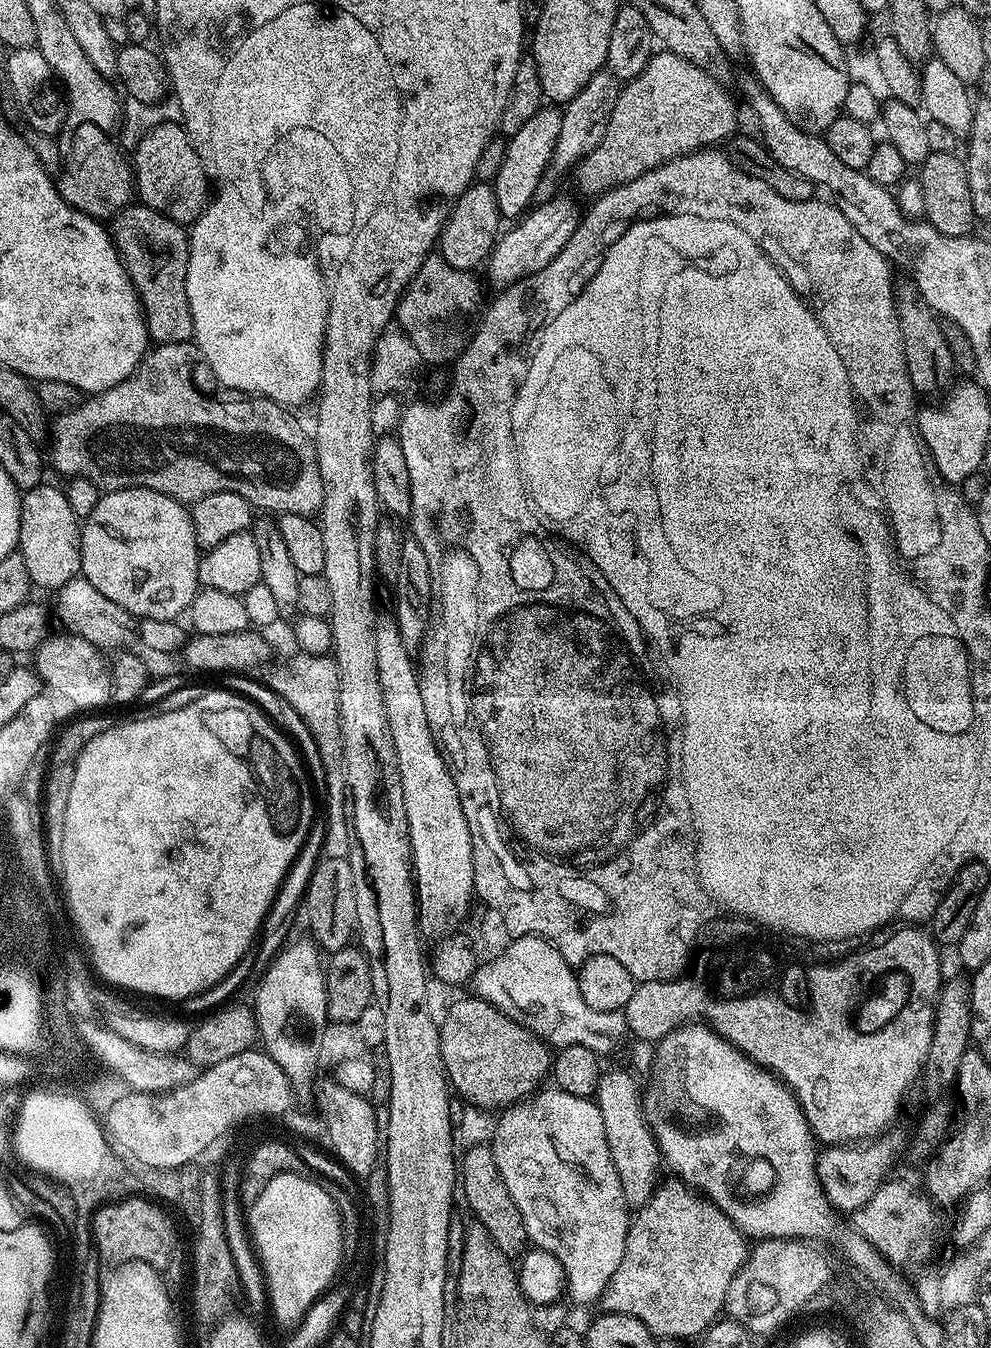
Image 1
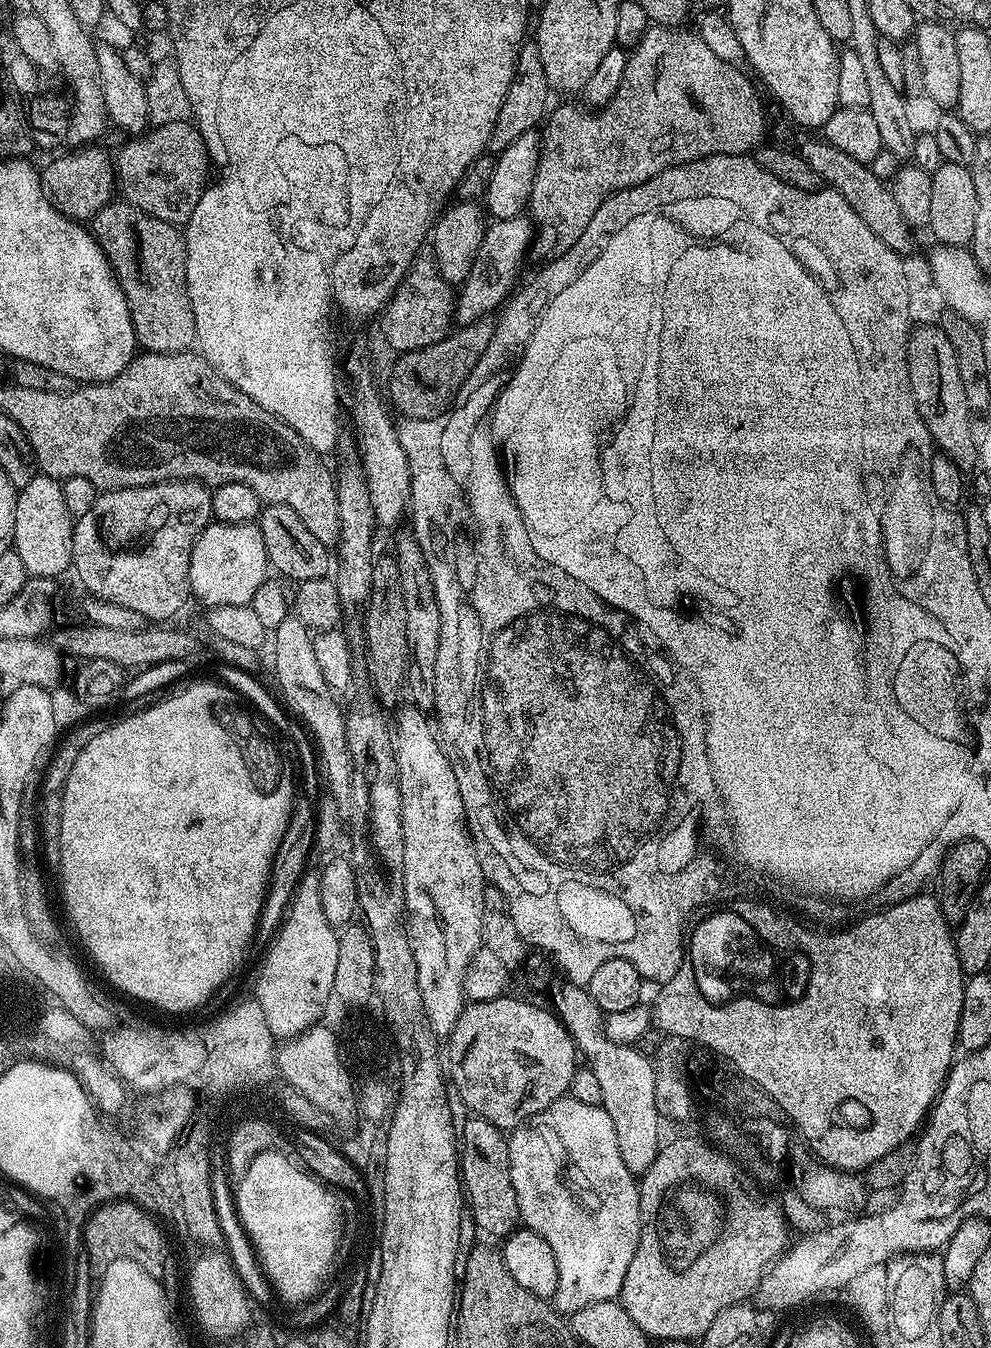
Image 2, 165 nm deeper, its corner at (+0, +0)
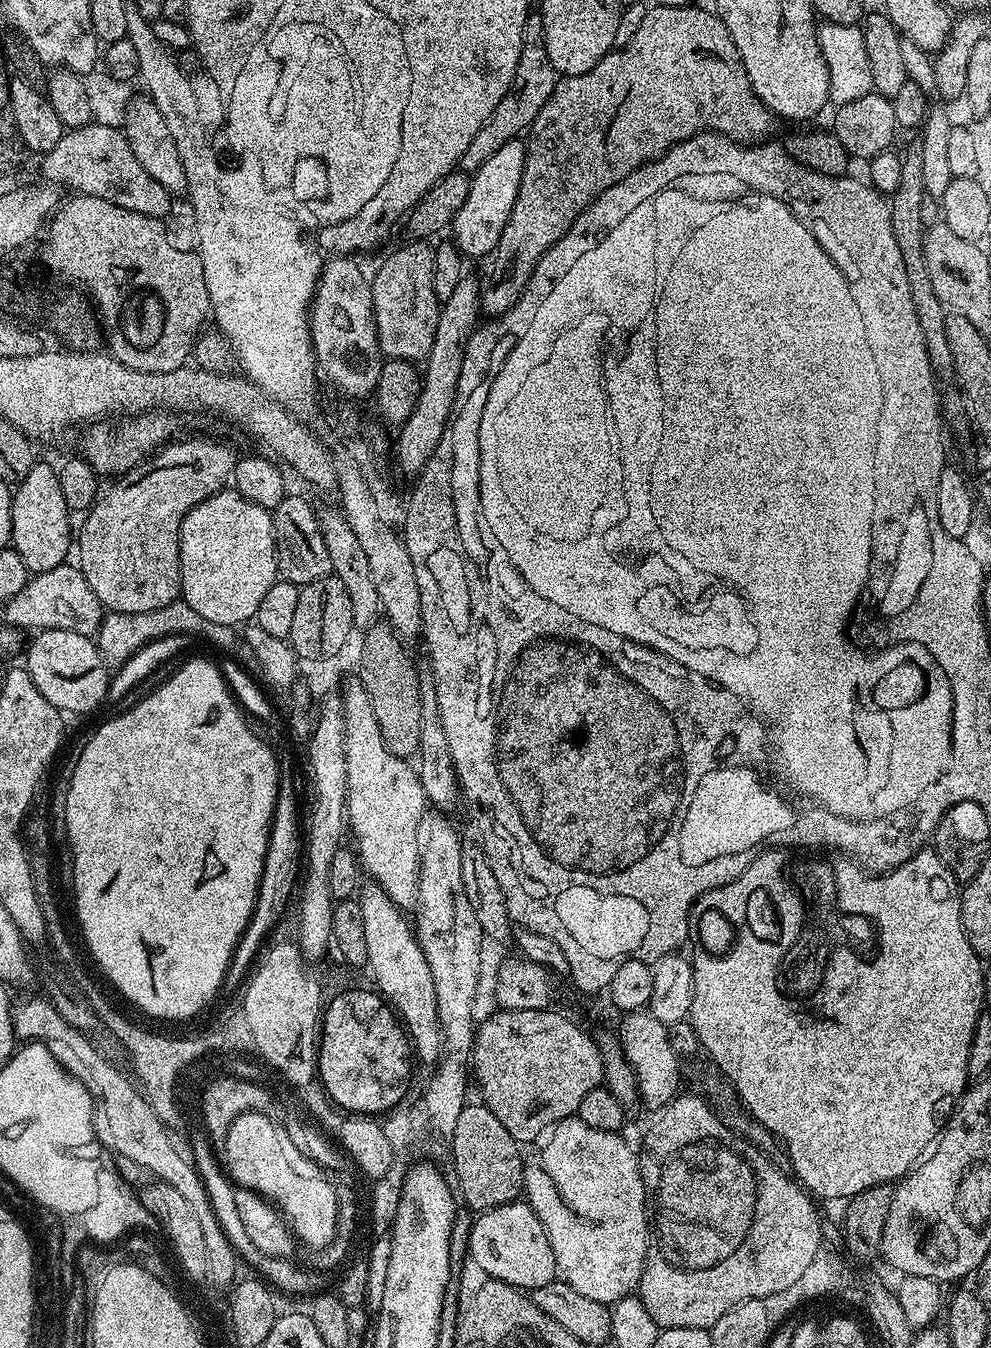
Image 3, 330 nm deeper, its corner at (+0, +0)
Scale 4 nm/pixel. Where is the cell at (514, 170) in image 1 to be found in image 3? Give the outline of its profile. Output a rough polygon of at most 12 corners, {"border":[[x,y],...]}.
{"border":[[517,138],[471,173],[452,219],[465,257],[487,257],[520,193]]}

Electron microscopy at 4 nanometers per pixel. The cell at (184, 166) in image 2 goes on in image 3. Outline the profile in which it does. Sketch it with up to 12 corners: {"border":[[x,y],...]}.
{"border":[[119,127],[67,129],[49,184],[164,218],[166,191]]}

